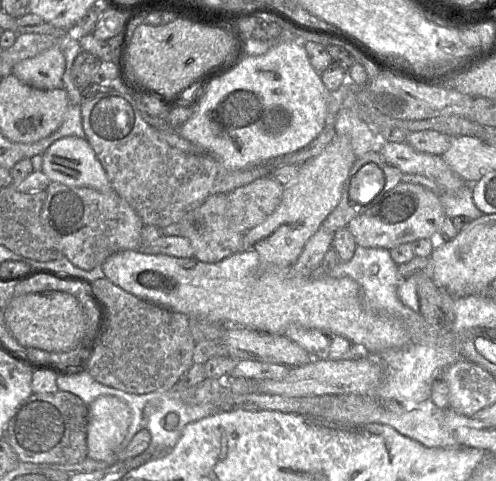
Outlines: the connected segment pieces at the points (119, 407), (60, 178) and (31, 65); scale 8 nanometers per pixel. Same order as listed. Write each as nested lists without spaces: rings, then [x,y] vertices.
[[[108,395],[98,397],[87,408],[87,457],[117,462],[119,447],[131,422],[129,407],[121,399]]]
[[[76,136],[54,142],[43,154],[42,172],[52,182],[89,187],[102,192],[113,190],[105,169],[90,143]]]
[[[52,47],[42,53],[21,60],[12,71],[23,83],[42,90],[63,87],[66,61],[59,47]]]

